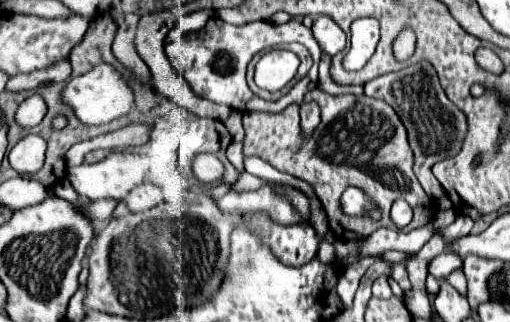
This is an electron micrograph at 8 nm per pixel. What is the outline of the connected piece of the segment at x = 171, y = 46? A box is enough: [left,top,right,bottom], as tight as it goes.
[166,17,322,113]

